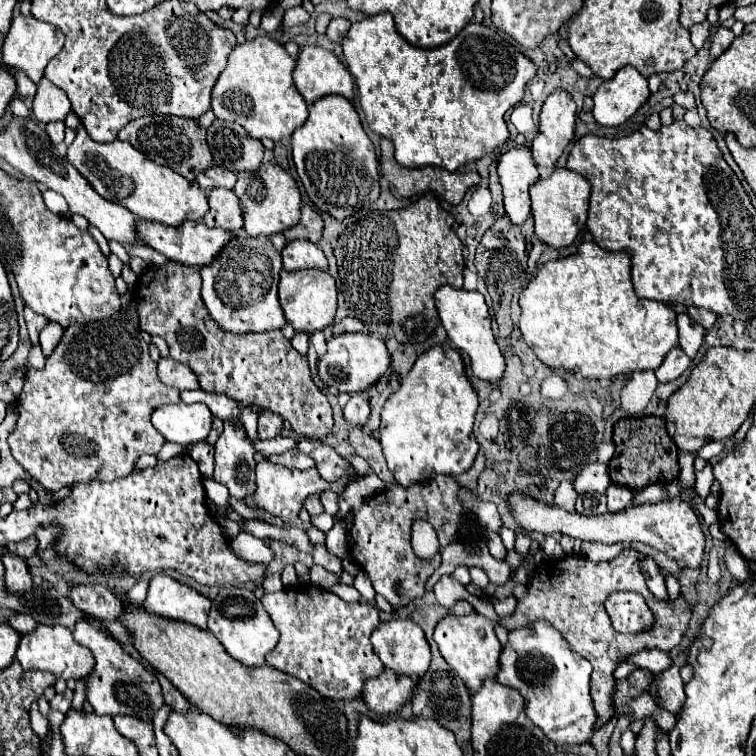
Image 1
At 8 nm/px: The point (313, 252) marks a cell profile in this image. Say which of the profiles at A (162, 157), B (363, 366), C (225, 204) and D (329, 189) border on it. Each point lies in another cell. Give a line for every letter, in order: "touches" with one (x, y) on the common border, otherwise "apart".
A: apart
B: apart
C: apart
D: apart

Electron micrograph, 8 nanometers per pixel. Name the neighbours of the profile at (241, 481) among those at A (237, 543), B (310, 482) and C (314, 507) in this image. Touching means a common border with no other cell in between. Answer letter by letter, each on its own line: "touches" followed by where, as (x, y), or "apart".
A: apart
B: touches (254, 483)
C: apart

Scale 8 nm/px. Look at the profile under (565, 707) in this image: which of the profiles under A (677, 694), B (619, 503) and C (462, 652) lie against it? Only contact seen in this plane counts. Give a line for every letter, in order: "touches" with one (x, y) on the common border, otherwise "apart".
A: apart
B: apart
C: touches (498, 661)

